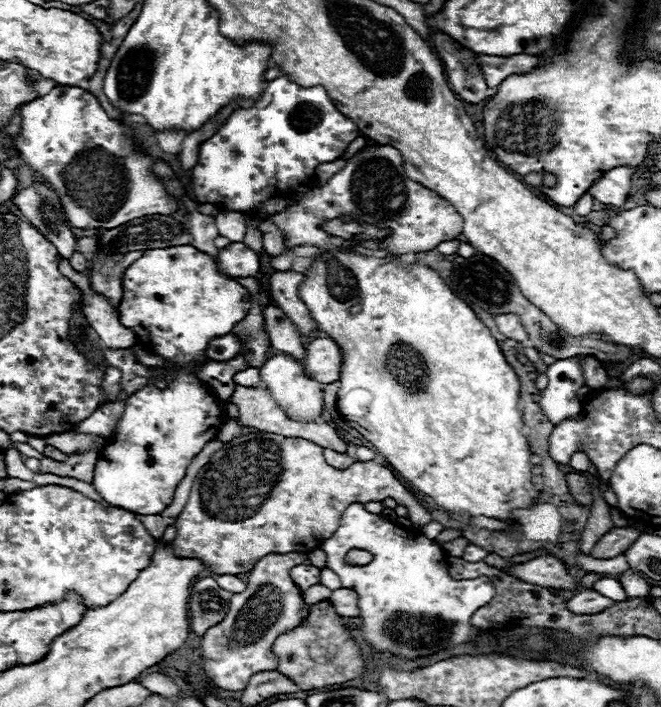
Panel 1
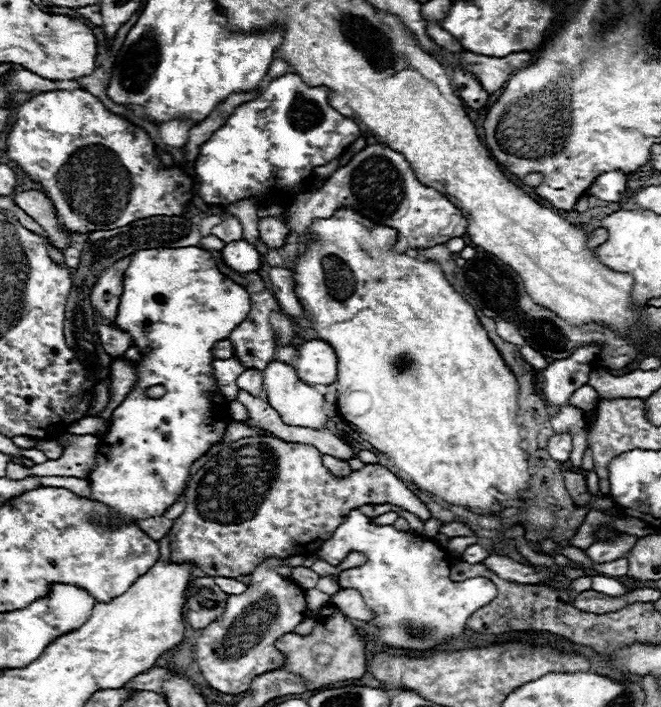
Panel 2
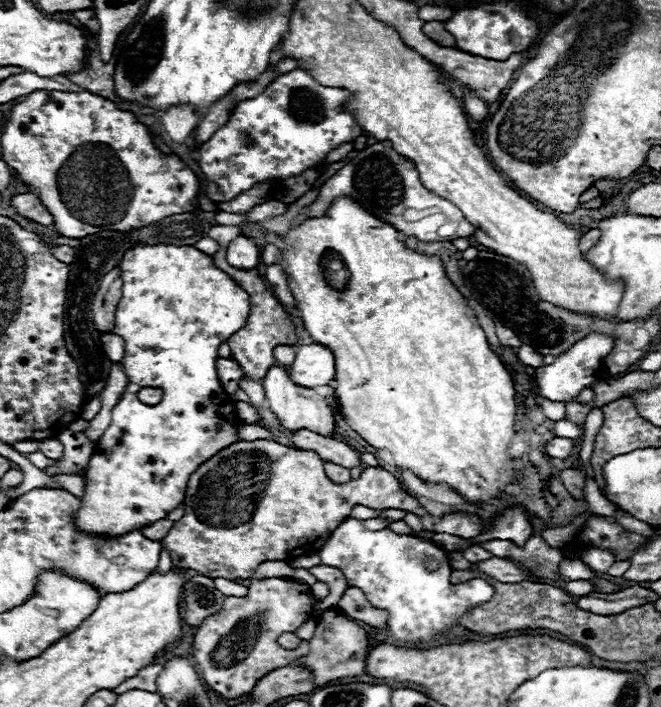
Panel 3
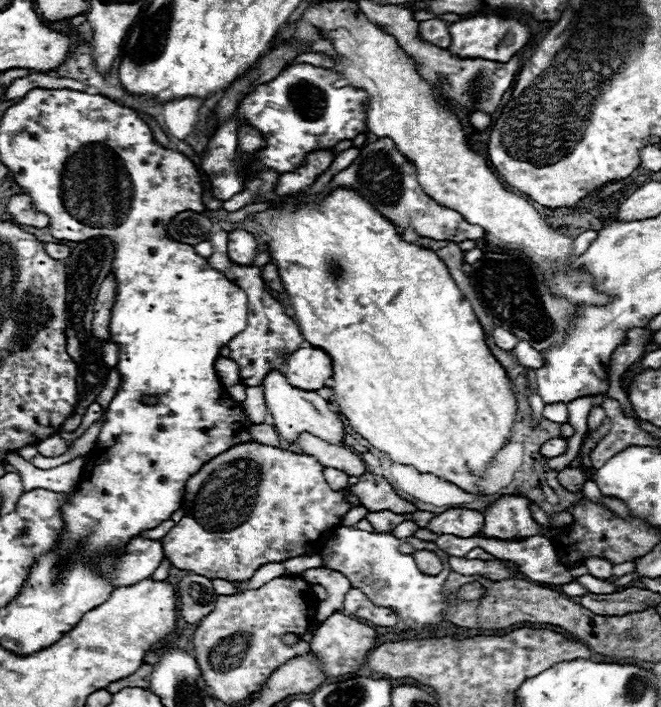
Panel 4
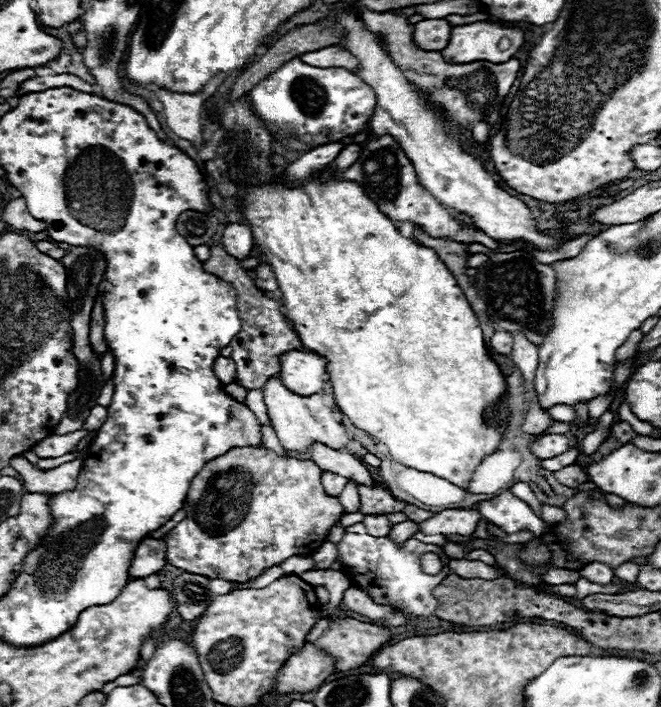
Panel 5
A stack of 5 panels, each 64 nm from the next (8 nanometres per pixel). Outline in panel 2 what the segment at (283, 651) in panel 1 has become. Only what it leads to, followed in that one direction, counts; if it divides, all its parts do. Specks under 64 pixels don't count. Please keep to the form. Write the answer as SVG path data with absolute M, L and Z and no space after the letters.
M332 604L322 606L316 612L314 620L316 626L308 636L288 632L276 640L276 648L286 656L282 668L302 676L308 690L316 690L342 680L362 678L366 674L366 652L358 630L352 624L348 624L347 618Z

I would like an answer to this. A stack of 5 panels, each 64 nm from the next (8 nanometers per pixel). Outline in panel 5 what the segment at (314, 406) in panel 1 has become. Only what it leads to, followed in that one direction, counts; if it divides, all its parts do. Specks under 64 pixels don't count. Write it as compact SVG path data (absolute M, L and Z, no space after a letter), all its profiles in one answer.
M278 376L270 378L264 384L262 392L264 392L264 402L268 406L268 416L270 416L270 422L274 426L274 432L276 432L280 444L286 450L306 452L312 442L322 442L322 444L326 444L326 446L330 446L334 450L340 450L340 448L344 448L348 444L348 434L346 434L344 424L334 418L332 408L328 408L322 402L320 394L312 394L312 396L294 394L292 390L288 390L282 384L282 380Z

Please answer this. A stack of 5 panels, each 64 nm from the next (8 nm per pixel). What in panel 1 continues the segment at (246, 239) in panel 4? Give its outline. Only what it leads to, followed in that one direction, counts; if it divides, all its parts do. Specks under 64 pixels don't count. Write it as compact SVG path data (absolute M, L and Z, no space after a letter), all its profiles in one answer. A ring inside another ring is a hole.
M232 242L222 248L216 264L212 256L192 245L146 250L124 272L120 322L134 330L140 344L158 356L174 364L204 364L208 342L214 336L232 332L232 328L248 316L252 306L250 292L232 278L254 276L258 268L258 254L244 246L244 242ZM190 368L162 372L172 376L168 390L146 386L128 398L118 432L108 438L106 452L102 452L94 470L92 484L100 496L134 514L160 514L172 502L188 464L218 436L224 424L214 392L204 390Z

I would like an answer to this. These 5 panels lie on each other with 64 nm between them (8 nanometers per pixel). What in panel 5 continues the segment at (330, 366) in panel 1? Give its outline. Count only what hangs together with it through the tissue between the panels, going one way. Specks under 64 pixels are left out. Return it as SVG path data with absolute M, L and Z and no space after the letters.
M292 350L280 356L282 382L300 396L310 396L322 390L326 380L326 358L308 350Z

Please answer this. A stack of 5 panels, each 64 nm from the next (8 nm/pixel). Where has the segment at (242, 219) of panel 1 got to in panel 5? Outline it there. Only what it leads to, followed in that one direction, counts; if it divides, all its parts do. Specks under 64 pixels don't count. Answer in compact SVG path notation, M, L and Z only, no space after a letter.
M216 244L212 248L210 258L204 262L204 270L234 284L234 288L238 292L238 310L242 312L242 332L238 332L238 336L234 336L234 340L230 342L230 346L232 346L230 358L236 364L236 380L234 382L242 384L246 390L262 388L270 376L280 372L280 354L290 352L290 350L298 350L304 346L302 346L298 334L294 332L294 328L290 326L290 322L286 320L286 316L282 314L280 304L270 300L256 286L254 272L244 270L238 260L234 260L230 254L226 254L222 244Z

